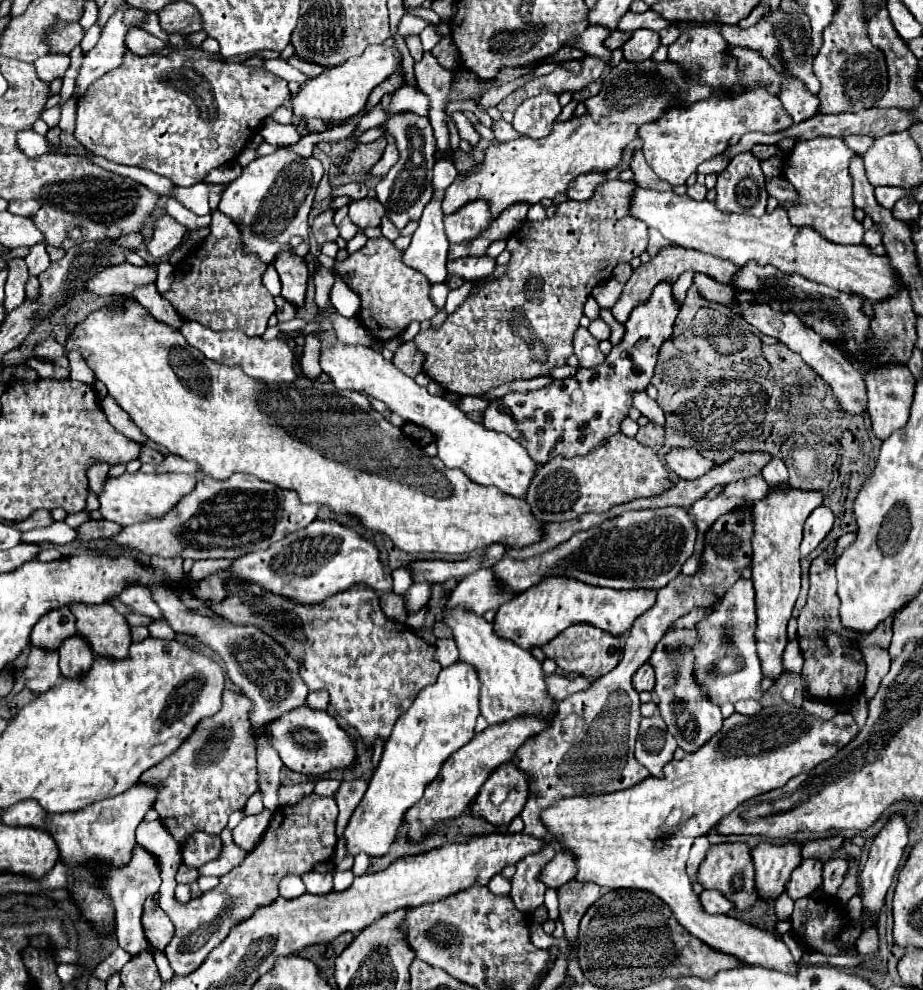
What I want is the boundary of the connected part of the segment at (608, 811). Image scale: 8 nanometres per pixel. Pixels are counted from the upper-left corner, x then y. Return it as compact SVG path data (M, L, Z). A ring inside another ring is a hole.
M788 702L762 708L754 716L744 716L744 714L734 712L730 718L724 720L724 726L718 732L718 736L712 736L702 748L698 748L698 752L684 754L682 760L670 760L670 764L666 764L666 768L664 768L664 776L660 776L660 778L648 776L646 780L642 780L642 784L634 784L634 788L626 788L622 792L612 792L606 796L562 800L542 812L542 822L548 826L548 832L560 842L560 846L570 850L578 858L576 880L596 882L598 886L606 886L606 888L648 890L648 892L656 894L660 900L664 900L670 906L670 910L674 912L676 920L690 934L694 934L708 946L712 946L720 952L732 954L744 964L774 968L774 970L792 974L792 972L796 972L796 970L792 970L792 954L790 954L788 946L780 938L776 938L772 932L752 926L744 920L726 916L726 914L712 916L708 912L702 912L702 904L698 904L698 894L692 890L690 878L686 874L688 850L696 836L708 834L710 828L716 826L724 816L728 816L736 806L740 806L742 802L746 802L754 796L760 796L764 792L784 786L792 776L796 776L800 772L812 770L822 760L832 758L856 734L858 734L858 726L856 726L852 714L848 714L848 712L836 714L828 722L822 722L822 720L810 716L802 708L796 708L794 704L788 704ZM668 827L669 831L677 832L664 838L662 848L656 848L656 844L662 840L662 836L668 834Z

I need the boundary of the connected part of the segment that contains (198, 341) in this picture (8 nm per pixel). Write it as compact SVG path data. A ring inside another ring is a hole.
M184 322L184 326L180 330L182 330L186 342L190 342L194 348L198 348L206 358L210 358L218 364L242 366L248 376L260 380L262 384L292 382L298 378L294 372L294 354L282 338L264 340L262 336L246 336L244 332L214 332L198 322Z

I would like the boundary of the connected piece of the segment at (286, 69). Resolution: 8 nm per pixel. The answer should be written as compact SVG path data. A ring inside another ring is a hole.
M280 57L277 59L265 60L263 68L288 82L294 81L302 84L310 80L307 76L293 66L290 66L290 64Z

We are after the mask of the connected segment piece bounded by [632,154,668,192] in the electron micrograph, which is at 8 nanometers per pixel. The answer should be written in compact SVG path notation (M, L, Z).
M636 154L632 160L632 172L634 172L634 180L638 180L640 188L654 188L656 192L666 192L668 186L664 180L658 180L658 176L654 176L654 170L646 164L642 154Z

